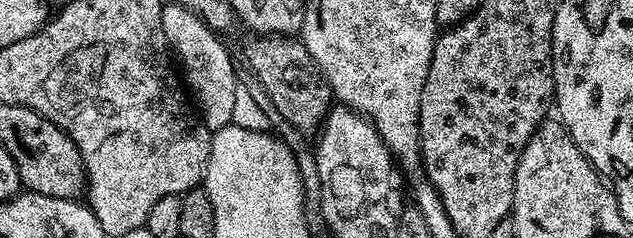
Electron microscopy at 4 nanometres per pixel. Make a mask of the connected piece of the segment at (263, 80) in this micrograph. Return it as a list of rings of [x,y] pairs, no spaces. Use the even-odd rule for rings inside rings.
[[[273,35],[252,37],[244,55],[256,74],[256,79],[268,90],[267,102],[272,102],[271,110],[281,115],[292,127],[297,127],[304,135],[315,136],[324,126],[330,110],[330,92],[319,78],[314,76],[314,64],[306,45],[299,38]]]

